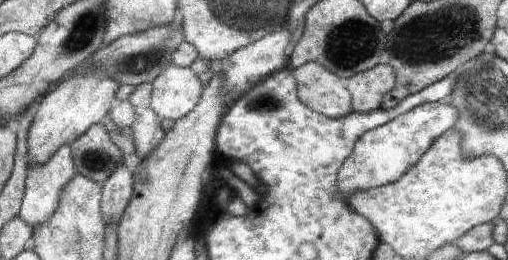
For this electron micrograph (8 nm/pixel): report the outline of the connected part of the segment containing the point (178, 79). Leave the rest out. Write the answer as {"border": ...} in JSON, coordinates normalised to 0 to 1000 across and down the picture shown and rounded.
{"border":[[[335,250],[301,315],[299,408],[317,458],[356,465],[396,396],[404,331],[376,258]]]}

